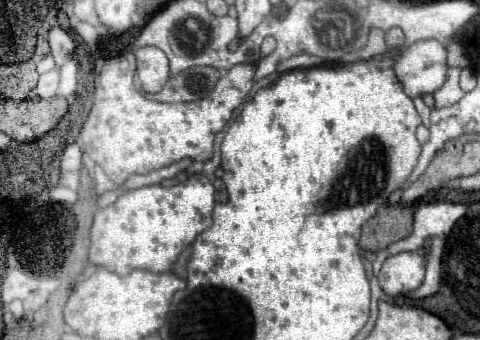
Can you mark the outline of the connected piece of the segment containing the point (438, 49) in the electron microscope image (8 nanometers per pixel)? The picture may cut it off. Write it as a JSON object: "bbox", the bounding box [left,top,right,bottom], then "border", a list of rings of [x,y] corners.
{"bbox":[394,40,446,94],"border":[[[422,40],[410,44],[394,64],[406,94],[434,94],[446,82],[446,48],[438,40]]]}

